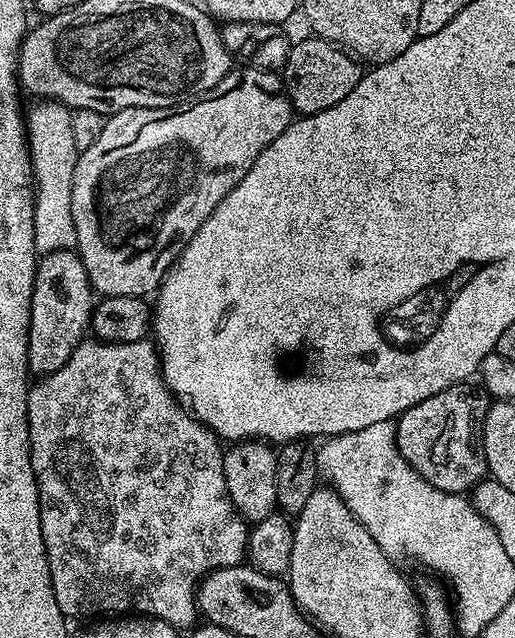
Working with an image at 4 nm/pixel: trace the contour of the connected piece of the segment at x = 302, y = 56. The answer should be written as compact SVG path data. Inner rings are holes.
M307 35L303 41L295 40L288 51L288 59L282 64L280 76L286 86L290 108L295 114L309 115L336 107L352 87L362 78L363 66L349 53L326 41L323 37Z

